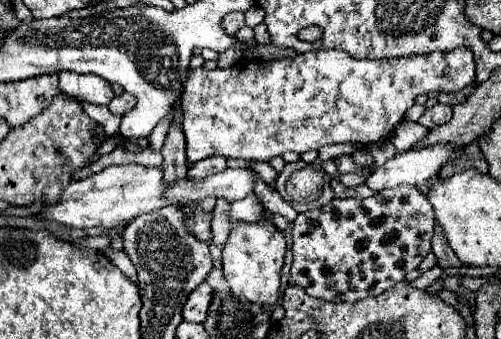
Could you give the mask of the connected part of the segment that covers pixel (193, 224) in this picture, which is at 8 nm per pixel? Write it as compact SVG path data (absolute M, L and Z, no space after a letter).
M197 208L193 212L193 218L185 216L185 228L189 230L189 234L193 234L197 240L211 244L213 242L213 232L211 232L211 214L203 212L201 208Z

